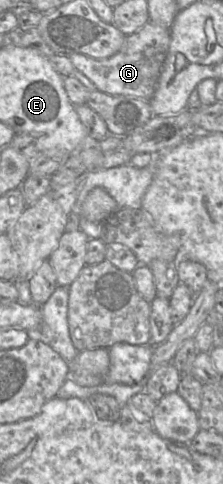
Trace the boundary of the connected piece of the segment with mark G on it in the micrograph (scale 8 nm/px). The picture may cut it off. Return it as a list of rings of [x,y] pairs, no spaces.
[[[148,21],[135,33],[126,35],[120,50],[108,58],[94,59],[84,54],[67,56],[76,70],[87,76],[97,90],[110,95],[132,96],[150,101],[156,90],[170,41],[170,28]]]

